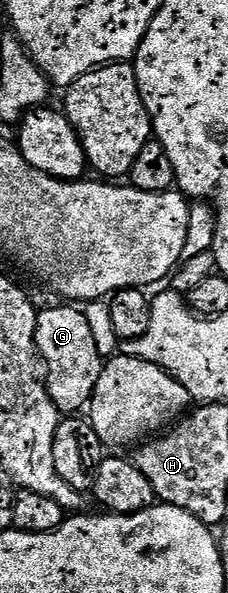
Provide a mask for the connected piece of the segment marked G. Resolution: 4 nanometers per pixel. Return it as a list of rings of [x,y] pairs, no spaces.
[[[68,304],[42,310],[36,317],[36,349],[44,365],[48,395],[57,410],[62,414],[76,414],[82,406],[87,407],[104,362],[96,350],[85,313]]]

